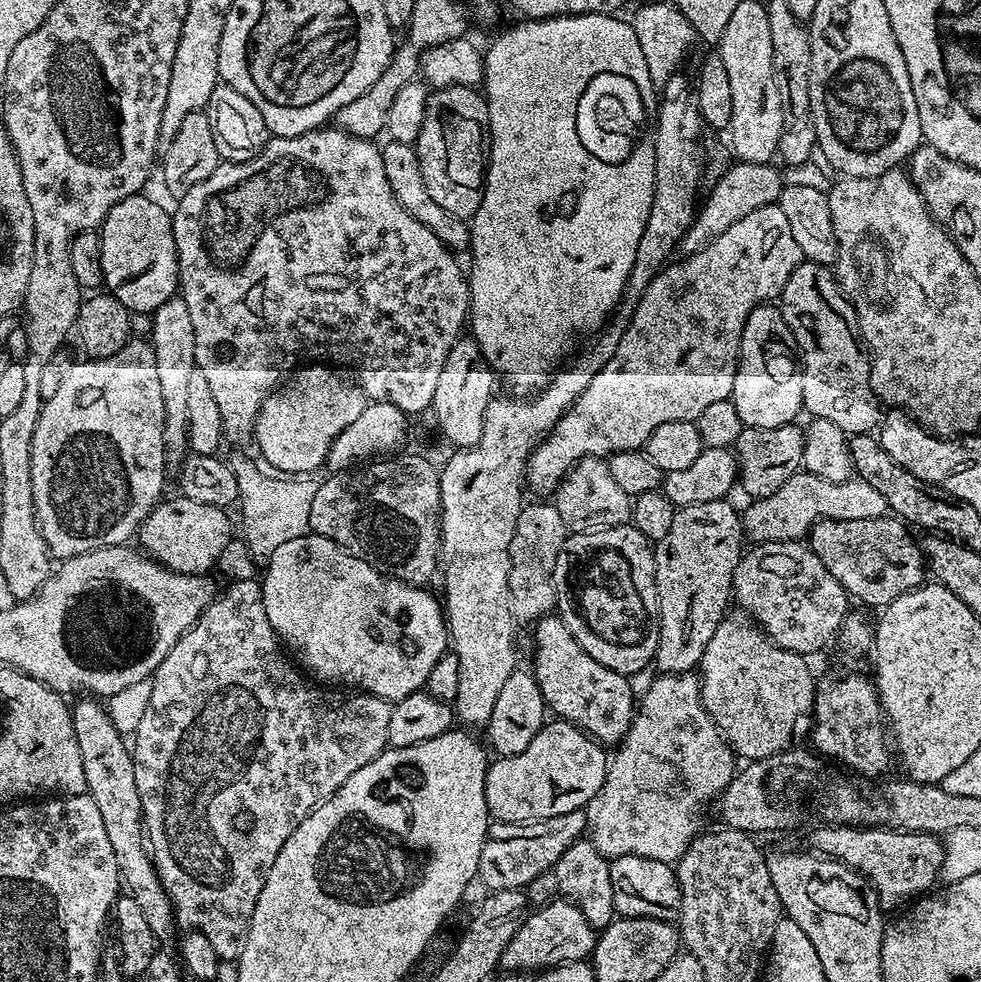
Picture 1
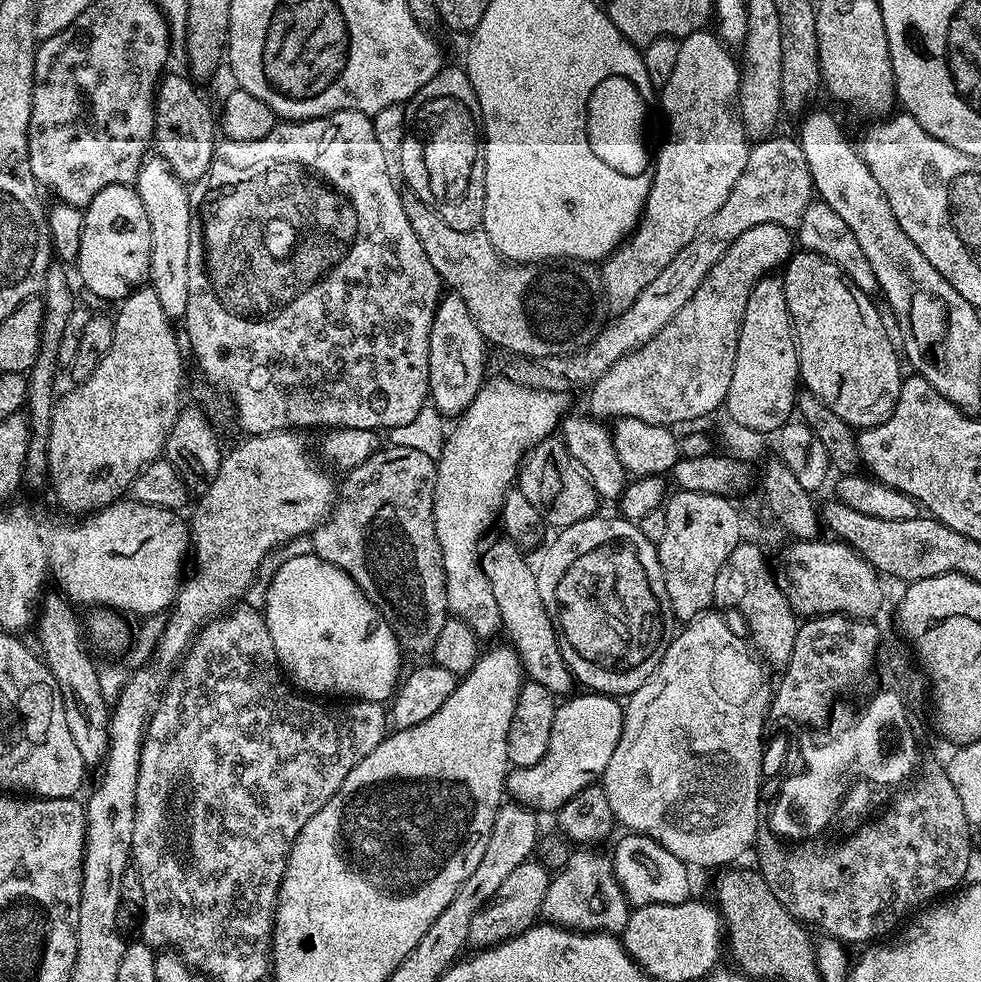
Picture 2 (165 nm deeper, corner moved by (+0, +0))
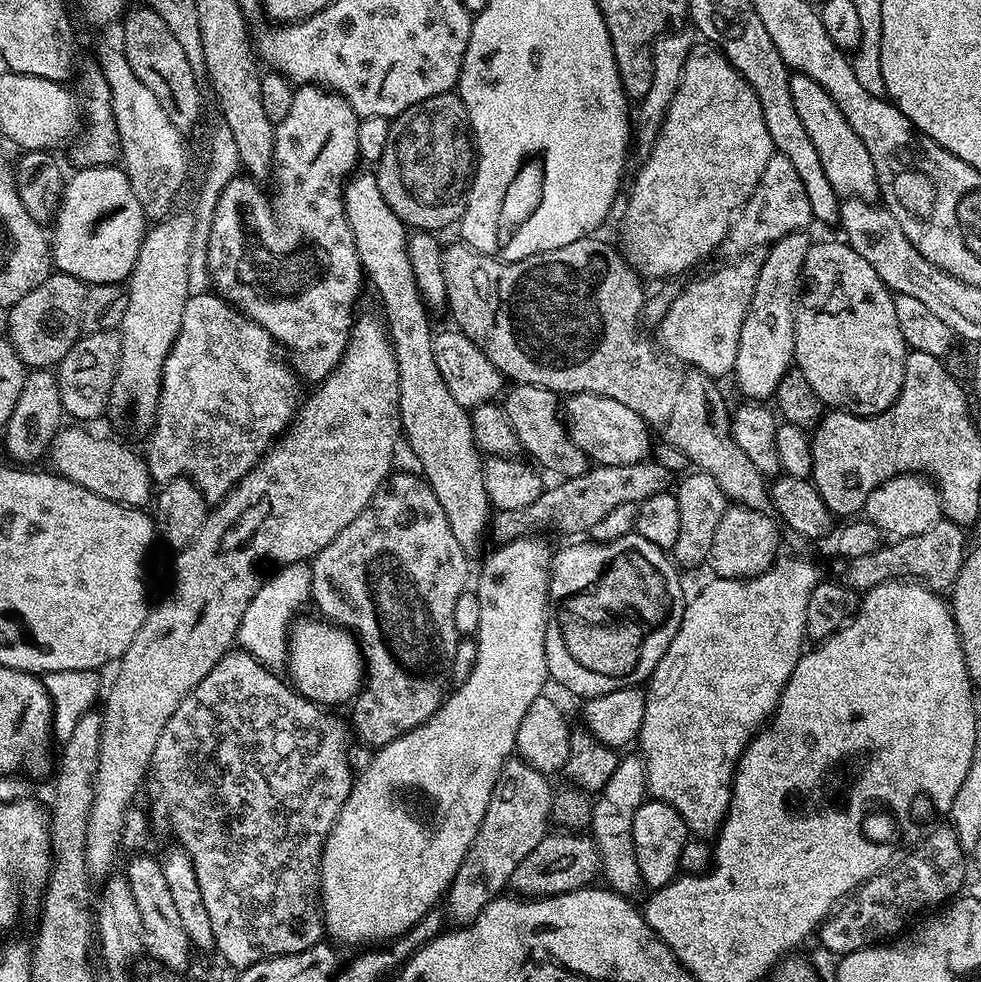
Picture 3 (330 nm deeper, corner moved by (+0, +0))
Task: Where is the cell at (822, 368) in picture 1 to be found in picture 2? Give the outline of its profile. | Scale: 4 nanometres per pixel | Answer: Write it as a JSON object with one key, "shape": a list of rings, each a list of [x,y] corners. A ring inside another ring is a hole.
{"shape":[[[805,250],[788,257],[782,279],[800,352],[803,387],[822,398],[853,429],[873,428],[886,422],[900,397],[901,357],[897,345],[895,348],[888,337],[876,300],[860,290],[833,261]]]}

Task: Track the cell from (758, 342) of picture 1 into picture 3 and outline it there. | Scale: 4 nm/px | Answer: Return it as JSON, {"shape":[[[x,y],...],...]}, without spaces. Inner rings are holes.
{"shape":[[[807,231],[791,232],[786,238],[778,238],[764,252],[762,270],[758,274],[758,286],[754,286],[754,298],[742,322],[742,334],[738,342],[738,358],[734,369],[736,384],[741,397],[752,402],[764,402],[775,397],[778,382],[790,371],[796,355],[794,334],[794,301],[802,284],[804,263],[810,247]]]}

